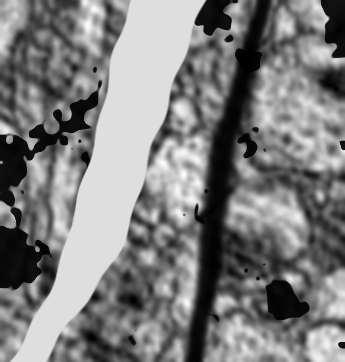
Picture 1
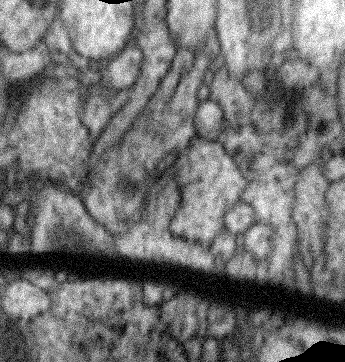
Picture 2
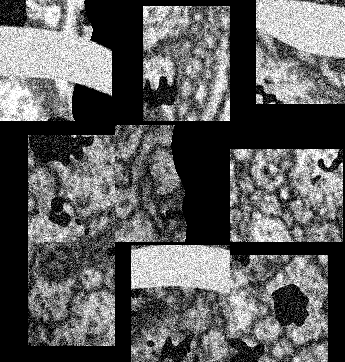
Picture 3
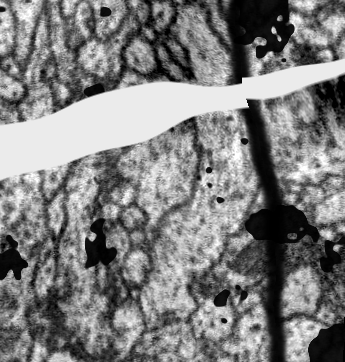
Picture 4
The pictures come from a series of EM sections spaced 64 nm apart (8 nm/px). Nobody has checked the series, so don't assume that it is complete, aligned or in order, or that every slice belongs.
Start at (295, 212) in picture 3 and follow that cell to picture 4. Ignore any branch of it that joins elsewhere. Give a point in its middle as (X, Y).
(137, 265)

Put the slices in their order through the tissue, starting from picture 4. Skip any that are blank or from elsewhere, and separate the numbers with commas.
4, 1, 2, 3

